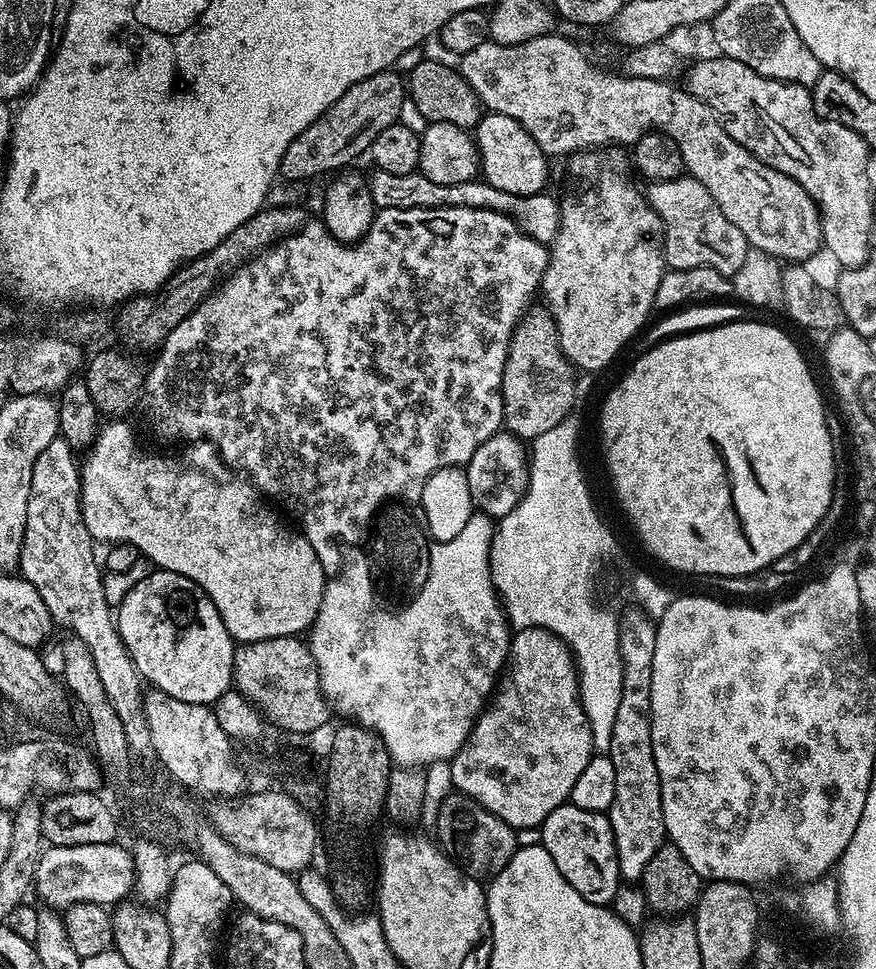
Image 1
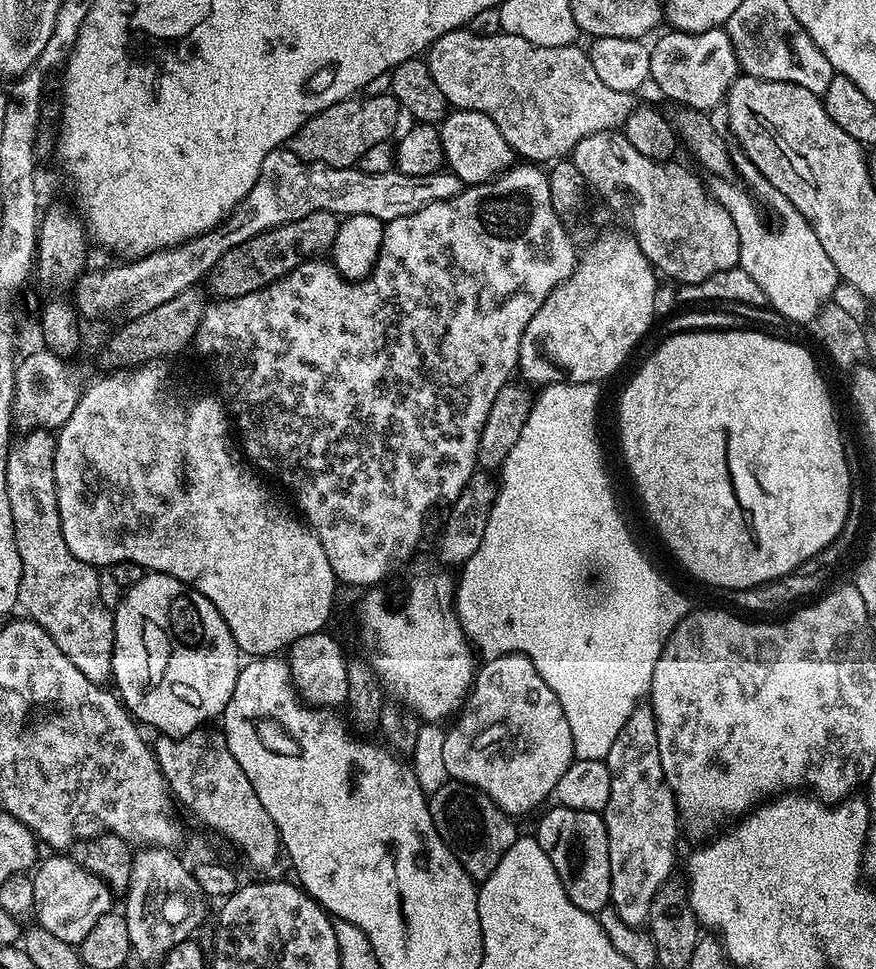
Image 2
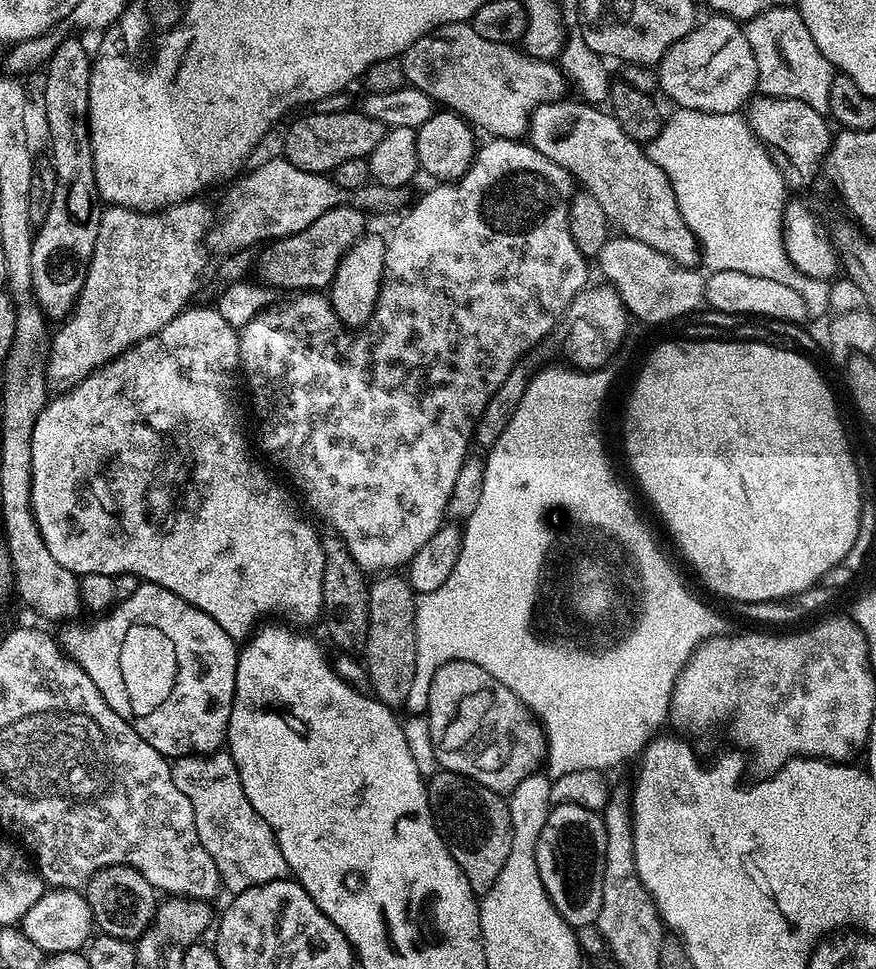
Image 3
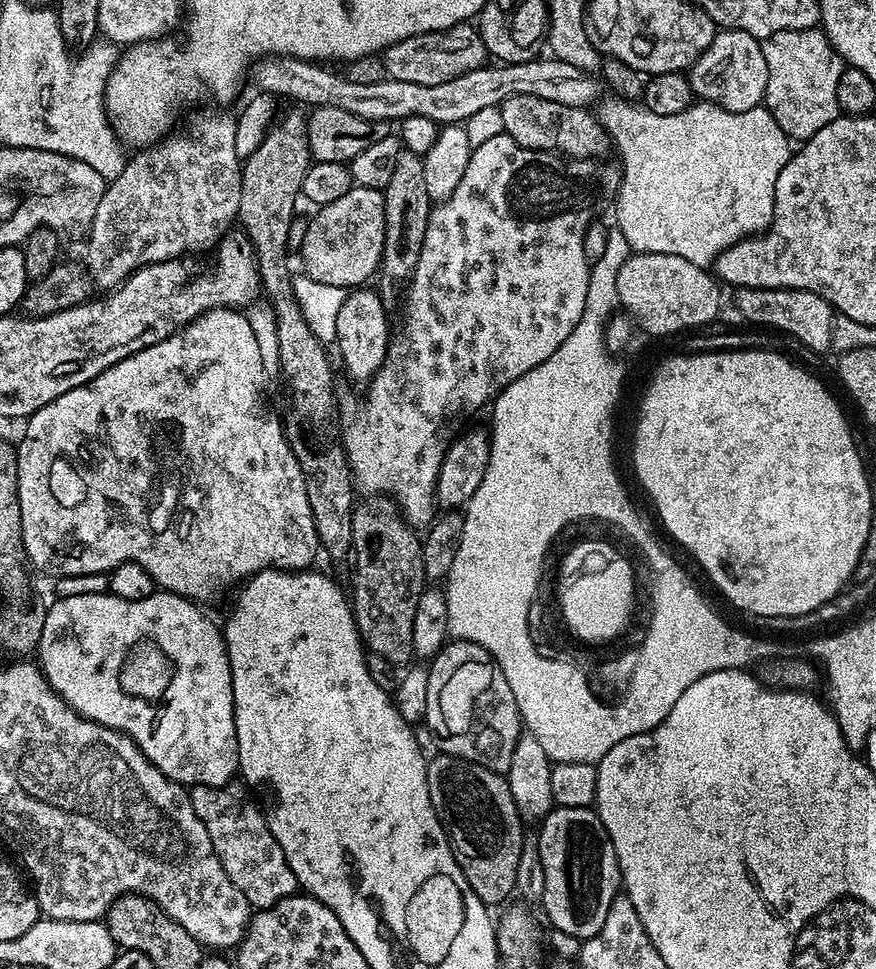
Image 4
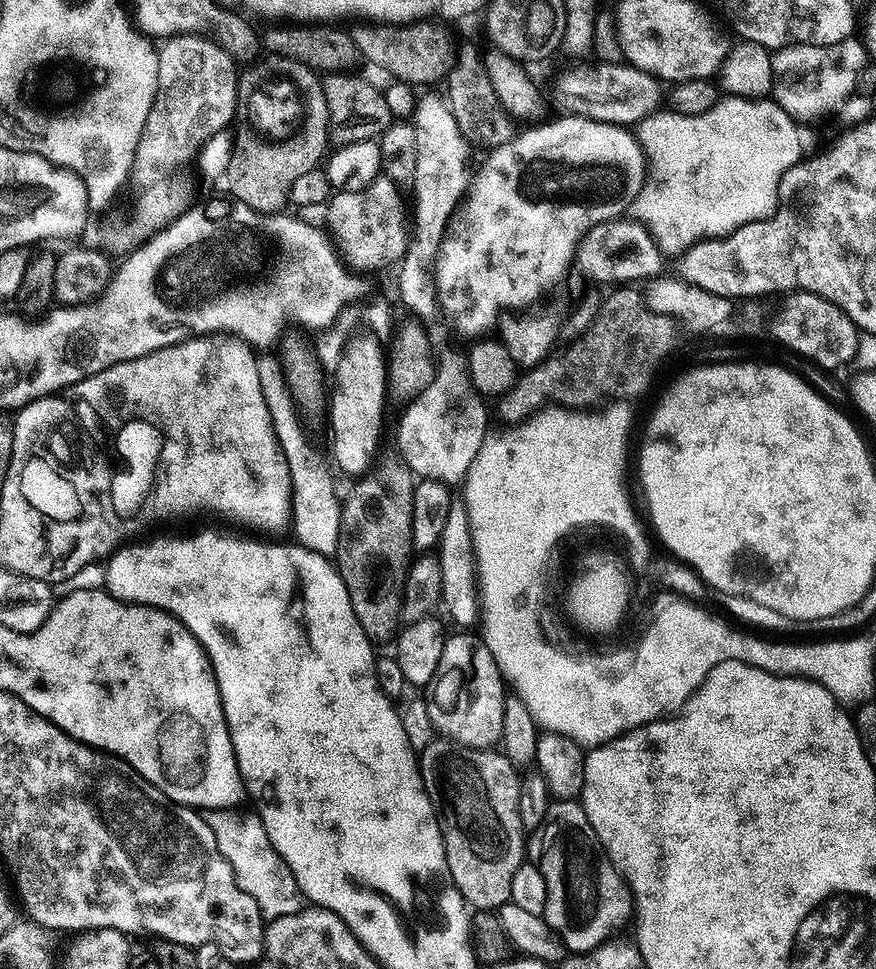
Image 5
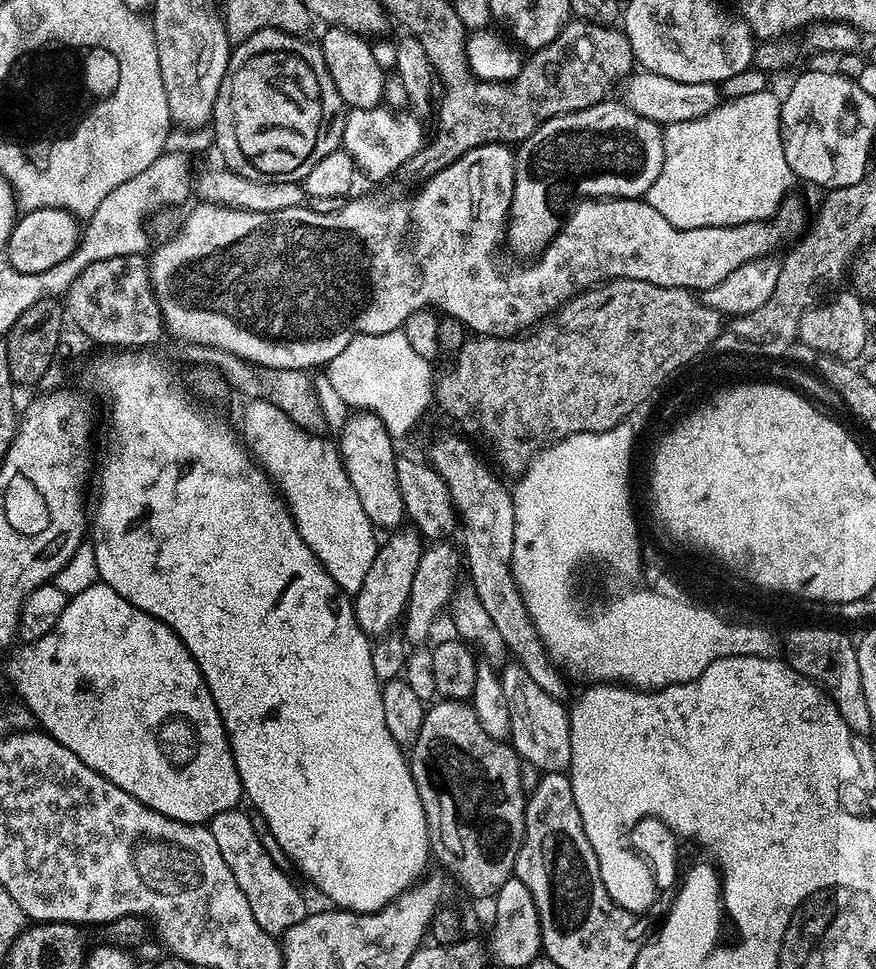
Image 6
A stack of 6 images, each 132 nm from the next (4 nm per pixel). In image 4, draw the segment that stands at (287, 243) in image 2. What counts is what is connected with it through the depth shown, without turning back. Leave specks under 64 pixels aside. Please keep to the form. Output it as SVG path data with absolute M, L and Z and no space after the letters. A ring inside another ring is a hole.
M354 186L342 198L329 204L321 204L315 209L312 221L304 228L304 241L300 244L300 256L304 259L302 272L314 282L326 283L347 290L356 290L368 279L377 275L377 268L383 252L383 238L386 234L386 210L384 209L384 194L378 188L362 188Z

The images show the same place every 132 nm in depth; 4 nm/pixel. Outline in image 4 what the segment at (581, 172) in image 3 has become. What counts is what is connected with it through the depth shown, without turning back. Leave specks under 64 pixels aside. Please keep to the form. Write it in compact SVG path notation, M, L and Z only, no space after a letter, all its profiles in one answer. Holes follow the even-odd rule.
M511 96L499 105L503 135L514 138L523 148L539 152L555 150L569 158L604 158L610 152L608 132L588 108L566 106L562 102L546 102L546 98Z

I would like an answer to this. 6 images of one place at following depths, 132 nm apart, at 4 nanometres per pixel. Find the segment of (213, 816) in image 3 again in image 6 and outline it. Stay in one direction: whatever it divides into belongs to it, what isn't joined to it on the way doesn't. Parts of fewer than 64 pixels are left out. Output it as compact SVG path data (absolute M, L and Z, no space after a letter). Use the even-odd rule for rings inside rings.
M234 807L220 814L214 814L214 818L210 821L214 842L218 842L218 850L222 850L222 858L226 858L226 866L230 866L230 874L234 874L234 882L242 886L242 894L246 894L246 902L250 902L250 910L254 910L254 919L258 921L258 926L262 926L262 930L266 930L271 936L279 937L286 930L290 930L290 926L307 918L310 907L308 908L307 902L304 901L303 894L296 889L295 882L287 876L289 873L275 865L274 860L266 854L265 847L254 834L249 813L240 811L239 807Z

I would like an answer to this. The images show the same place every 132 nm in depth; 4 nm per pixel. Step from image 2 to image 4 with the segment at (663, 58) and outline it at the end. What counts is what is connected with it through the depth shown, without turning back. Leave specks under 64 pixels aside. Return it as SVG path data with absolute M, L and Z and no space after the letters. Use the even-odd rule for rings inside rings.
M721 29L710 46L688 70L693 95L705 103L718 104L732 113L745 113L763 103L769 71L762 53L762 42L746 31Z

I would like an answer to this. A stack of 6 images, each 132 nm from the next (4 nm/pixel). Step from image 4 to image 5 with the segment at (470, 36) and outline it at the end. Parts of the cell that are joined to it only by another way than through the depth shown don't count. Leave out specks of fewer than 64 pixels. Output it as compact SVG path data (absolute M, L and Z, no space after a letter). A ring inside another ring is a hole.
M362 22L350 28L350 35L357 53L384 72L405 80L408 84L428 84L445 75L444 48L440 45L440 32L432 22L411 24Z

